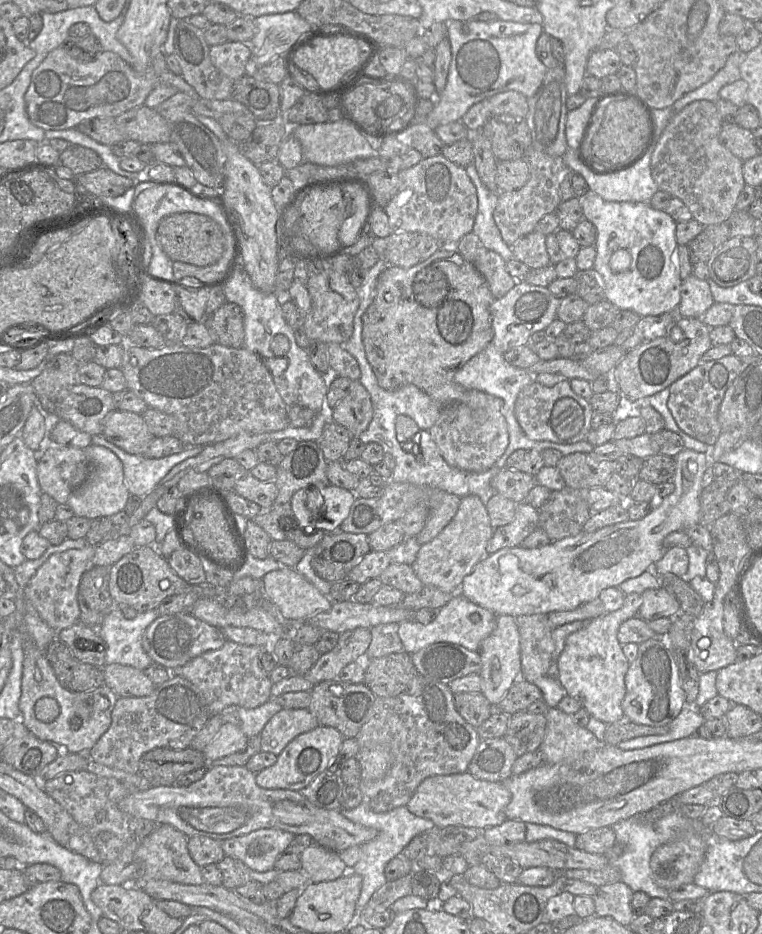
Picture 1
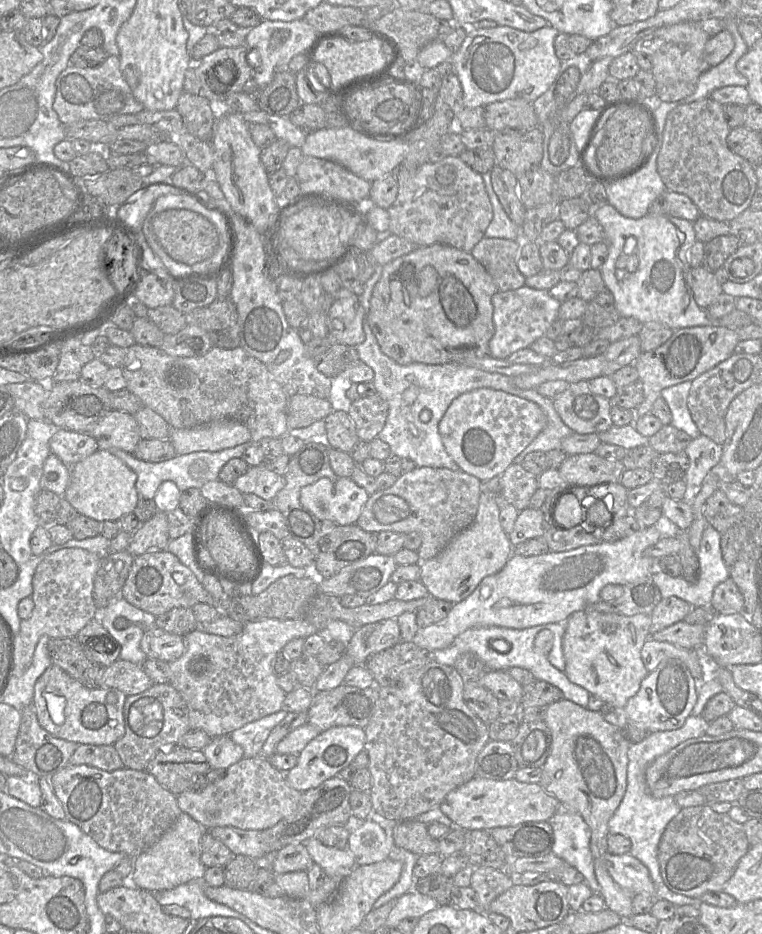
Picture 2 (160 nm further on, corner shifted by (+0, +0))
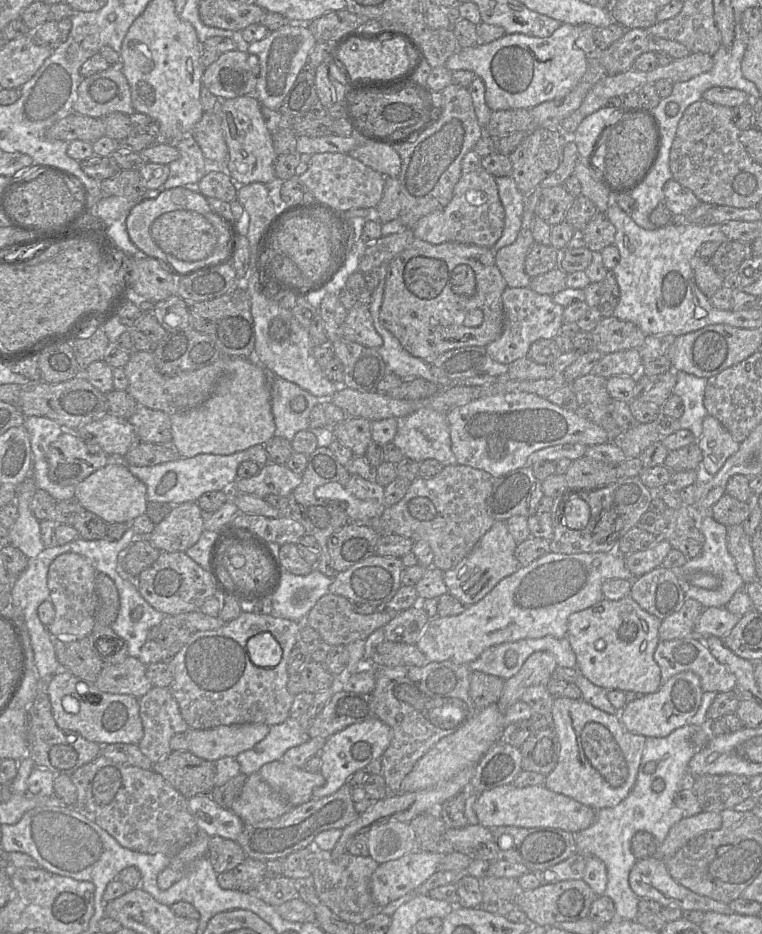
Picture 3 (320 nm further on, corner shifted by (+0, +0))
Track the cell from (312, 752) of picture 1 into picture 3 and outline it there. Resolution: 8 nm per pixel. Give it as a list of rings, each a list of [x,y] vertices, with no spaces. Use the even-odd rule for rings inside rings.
[[[377,717],[352,724],[328,737],[319,753],[321,758],[320,773],[326,781],[323,786],[313,790],[313,798],[322,798],[335,793],[347,783],[348,778],[353,773],[365,769],[373,760],[381,759],[381,756],[390,744],[390,740],[390,727]]]

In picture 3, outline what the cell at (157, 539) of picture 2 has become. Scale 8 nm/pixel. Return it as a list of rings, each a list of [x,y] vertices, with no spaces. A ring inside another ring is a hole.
[[[196,502],[176,505],[170,514],[148,536],[148,540],[159,551],[185,552],[191,548],[204,532],[205,513]]]

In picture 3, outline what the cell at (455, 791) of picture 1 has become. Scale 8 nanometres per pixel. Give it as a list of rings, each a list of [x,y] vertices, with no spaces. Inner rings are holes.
[[[513,783],[499,786],[490,790],[479,792],[473,800],[473,809],[477,816],[478,824],[490,829],[499,826],[514,826],[522,828],[556,828],[571,833],[587,829],[596,818],[596,810],[581,804],[570,797],[556,793],[545,785],[517,787]]]

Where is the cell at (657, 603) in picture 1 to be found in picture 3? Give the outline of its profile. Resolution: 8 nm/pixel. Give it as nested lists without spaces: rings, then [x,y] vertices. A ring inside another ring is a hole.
[[[686,599],[680,610],[661,621],[658,631],[660,641],[696,637],[694,627],[703,610],[698,601]]]

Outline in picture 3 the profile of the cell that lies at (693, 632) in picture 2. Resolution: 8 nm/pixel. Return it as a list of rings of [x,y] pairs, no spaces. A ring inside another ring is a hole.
[[[710,607],[703,610],[694,627],[696,637],[727,636],[743,615],[729,612],[725,607]]]

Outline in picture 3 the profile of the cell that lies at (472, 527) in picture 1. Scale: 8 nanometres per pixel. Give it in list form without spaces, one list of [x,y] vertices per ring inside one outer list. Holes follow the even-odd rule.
[[[495,521],[471,552],[455,567],[444,571],[448,593],[467,605],[486,596],[502,579],[513,574],[520,566],[515,551],[516,540],[509,533],[505,521]]]

